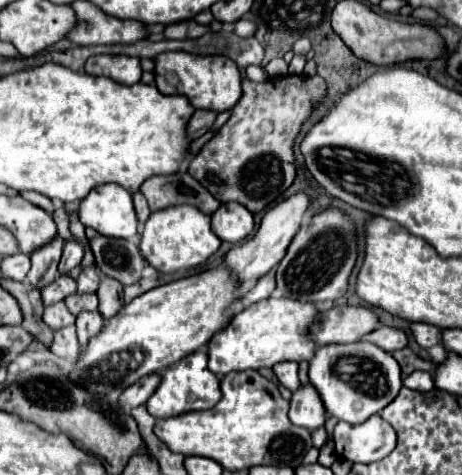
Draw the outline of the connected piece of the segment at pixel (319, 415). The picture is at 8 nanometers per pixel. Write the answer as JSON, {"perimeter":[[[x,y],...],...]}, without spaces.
{"perimeter":[[[303,385],[297,393],[293,393],[289,419],[297,427],[305,427],[307,431],[317,431],[325,425],[327,415],[325,407],[321,405],[321,399],[317,397],[317,391],[313,385]]]}

